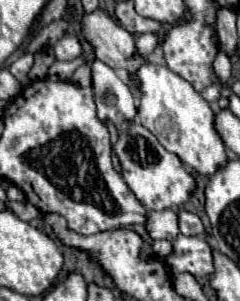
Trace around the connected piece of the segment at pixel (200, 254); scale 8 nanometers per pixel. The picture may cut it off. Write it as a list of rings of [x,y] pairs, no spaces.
[[[178,236],[174,242],[174,254],[162,258],[172,274],[190,272],[192,276],[212,276],[214,274],[214,258],[212,246],[204,236]]]

